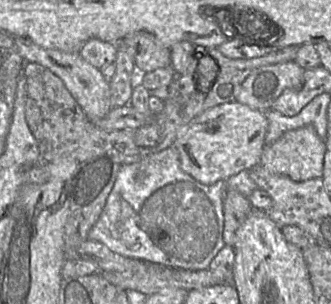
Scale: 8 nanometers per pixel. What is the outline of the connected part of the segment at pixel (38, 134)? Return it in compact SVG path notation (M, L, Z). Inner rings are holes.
M292 45L259 58L232 59L223 55L218 47L196 47L187 69L169 85L165 107L155 119L140 128L114 131L96 127L57 75L37 62L27 61L22 70L26 80L25 119L46 163L66 158L82 163L96 156L108 155L121 164L131 164L173 145L180 129L192 119L212 107L235 101L241 84L251 72L262 66L294 61L297 50L298 46ZM204 56L211 56L219 66L217 77L207 93L197 87L197 67Z

